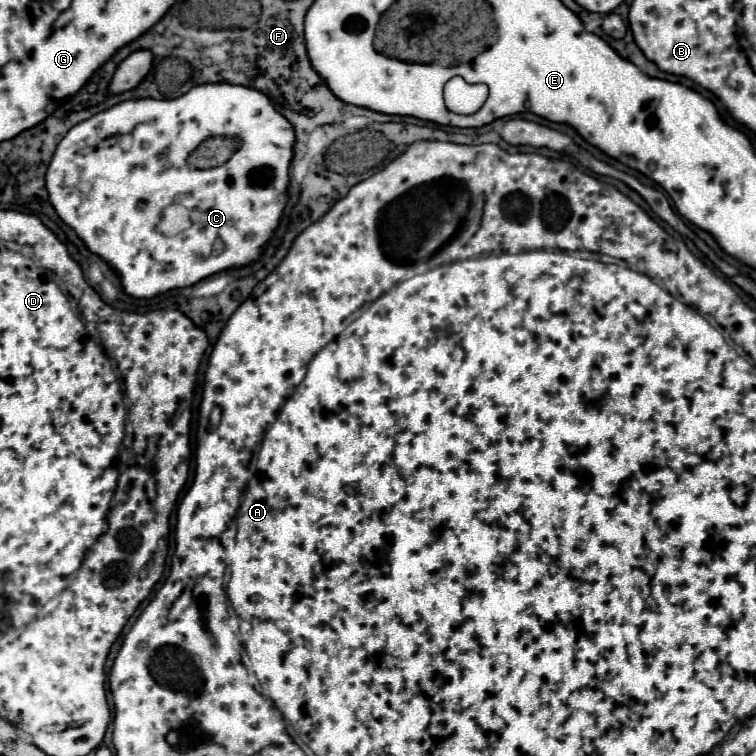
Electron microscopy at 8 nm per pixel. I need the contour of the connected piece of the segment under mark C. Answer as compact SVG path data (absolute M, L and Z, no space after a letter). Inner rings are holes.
M203 84L175 100L127 100L75 124L59 142L45 176L49 202L59 218L87 244L87 248L119 272L123 290L129 296L151 298L171 288L197 284L215 272L245 266L259 258L287 204L293 142L295 132L287 118L273 108L271 100L263 92L247 86ZM125 134L135 138L133 146ZM209 136L239 138L241 146L223 166L213 170L191 170L187 166L189 152ZM173 202L191 210L193 226L187 232L163 236L157 230L157 224L163 210Z

